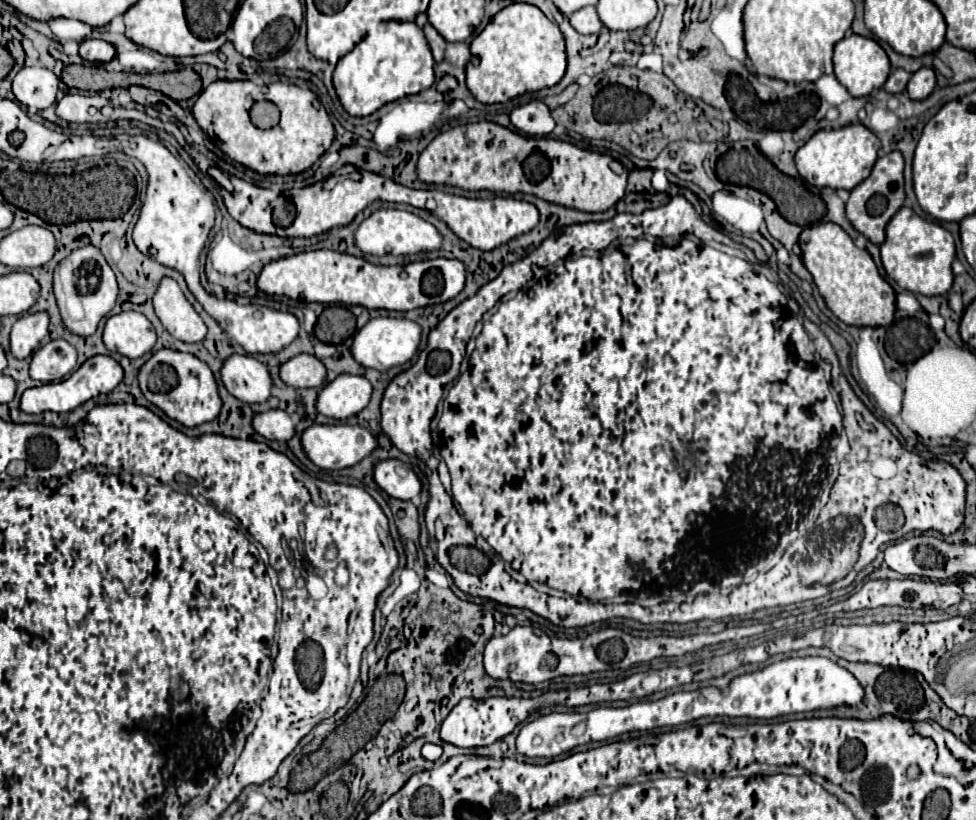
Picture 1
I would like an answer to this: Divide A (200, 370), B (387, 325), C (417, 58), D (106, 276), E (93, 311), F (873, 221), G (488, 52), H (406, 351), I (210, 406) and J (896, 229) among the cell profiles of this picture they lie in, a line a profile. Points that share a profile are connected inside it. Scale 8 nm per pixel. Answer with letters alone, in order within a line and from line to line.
A I
B H
C
D E
F
G
J

